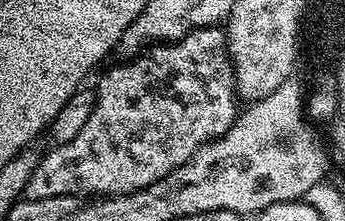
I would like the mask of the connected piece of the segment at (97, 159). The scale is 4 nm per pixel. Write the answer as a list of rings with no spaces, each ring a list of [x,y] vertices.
[[[219,26],[199,27],[181,37],[173,39],[170,43],[163,45],[152,45],[140,52],[138,57],[129,58],[128,63],[120,63],[117,67],[112,67],[100,79],[100,87],[95,88],[96,104],[86,121],[82,125],[82,133],[74,137],[74,141],[66,141],[59,145],[53,146],[49,155],[45,154],[41,158],[38,169],[34,169],[34,177],[26,185],[24,195],[30,199],[38,197],[62,197],[63,195],[74,195],[77,197],[107,197],[110,195],[125,195],[131,191],[142,189],[146,185],[154,185],[154,181],[162,181],[166,173],[178,169],[178,165],[187,162],[189,158],[200,147],[206,145],[212,139],[219,138],[230,129],[238,114],[238,96],[236,94],[236,85],[232,77],[232,61],[228,58],[228,37]]]

